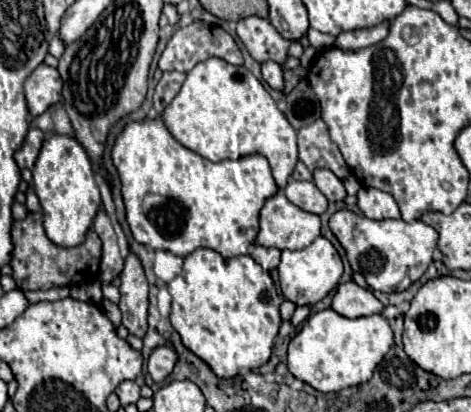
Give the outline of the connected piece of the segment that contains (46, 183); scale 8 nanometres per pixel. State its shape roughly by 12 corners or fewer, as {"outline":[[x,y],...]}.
{"outline":[[66,135],[44,141],[32,187],[44,231],[76,247],[100,207],[88,153]]}

